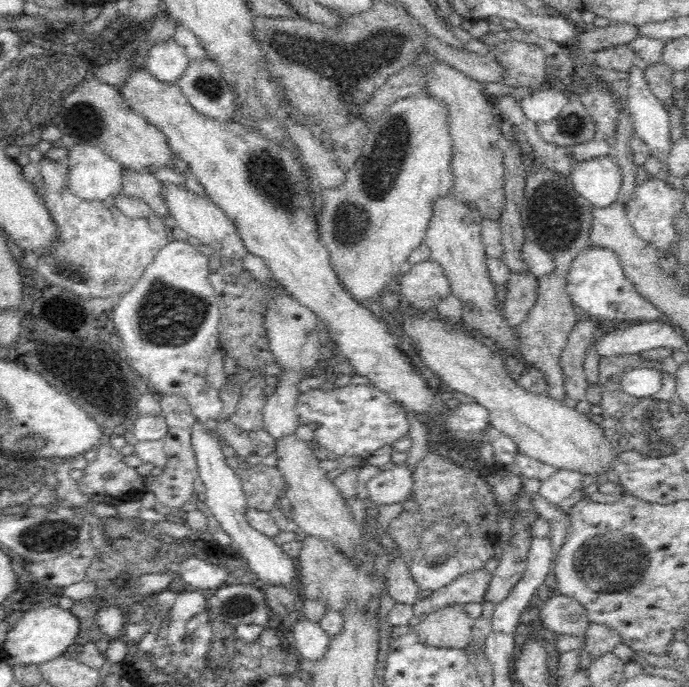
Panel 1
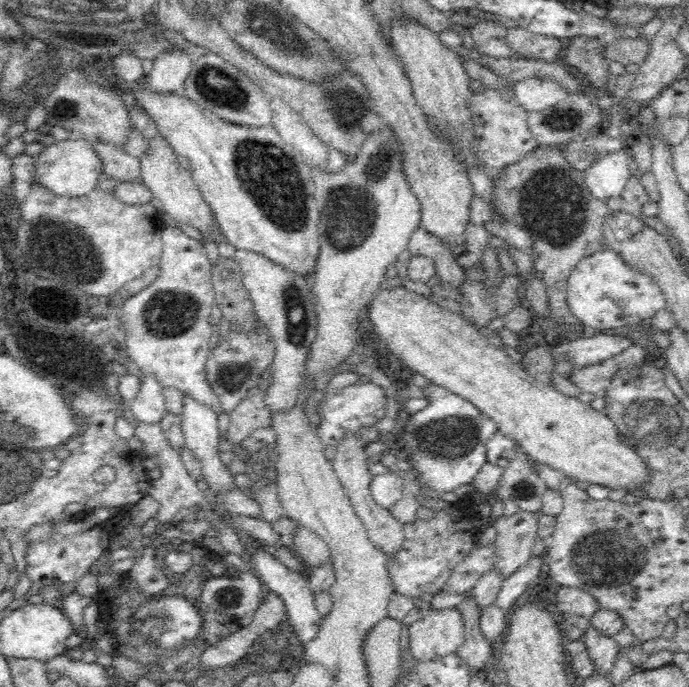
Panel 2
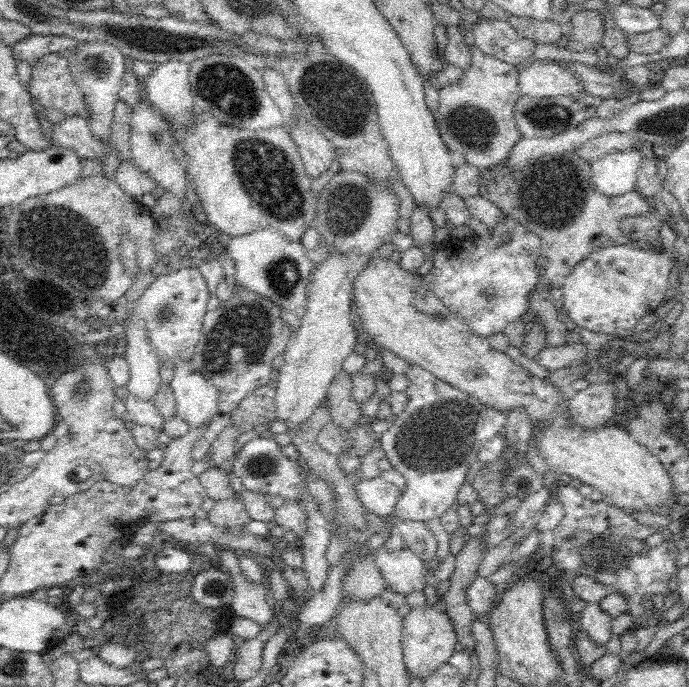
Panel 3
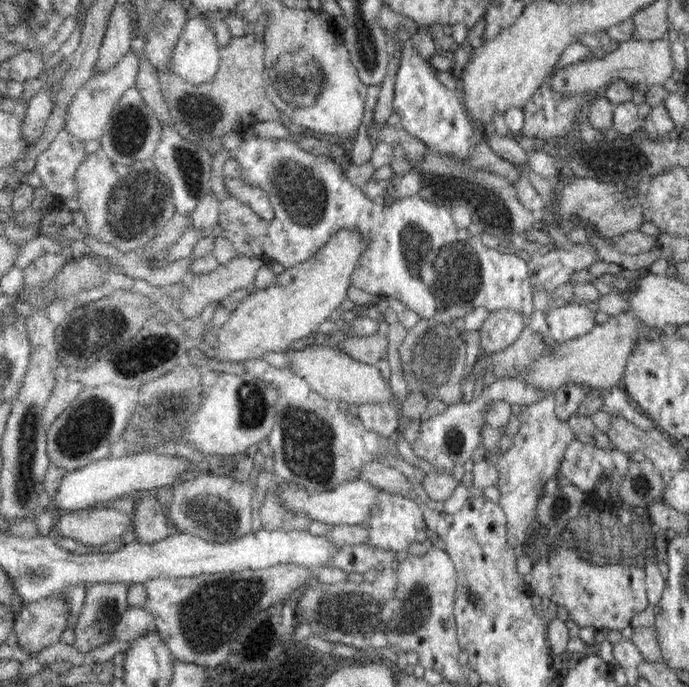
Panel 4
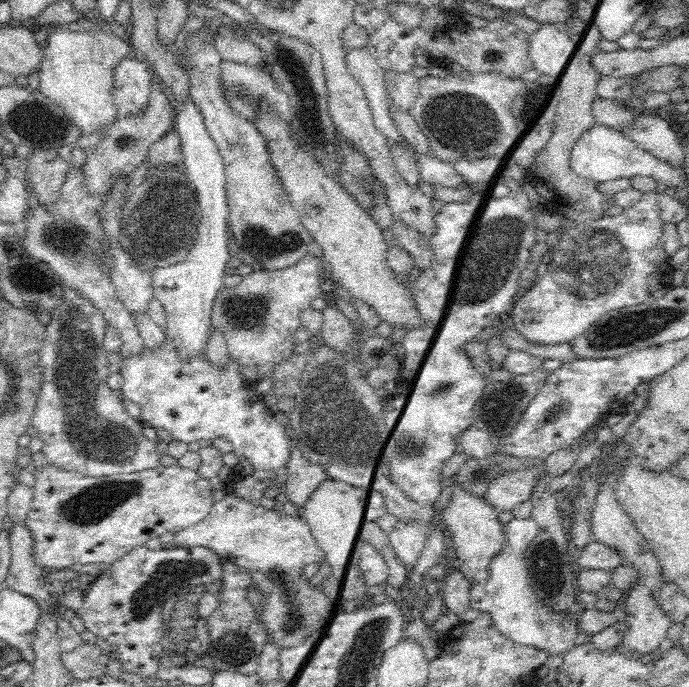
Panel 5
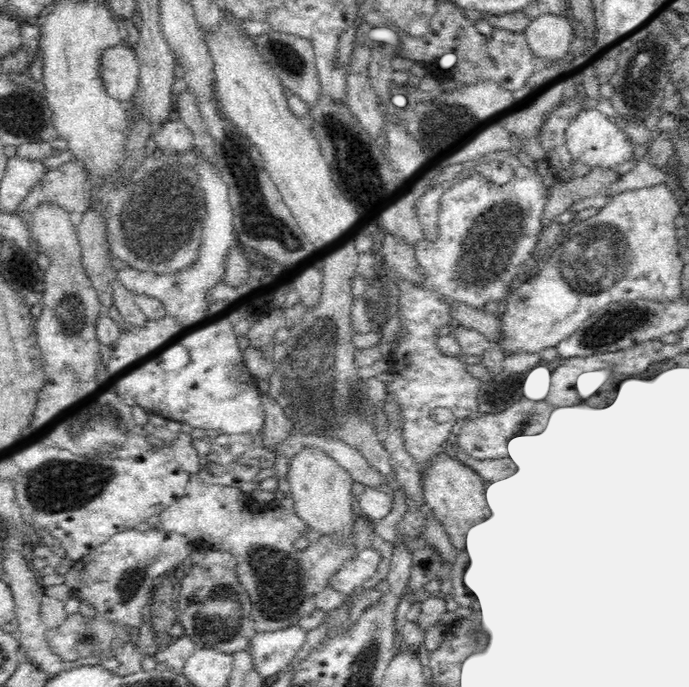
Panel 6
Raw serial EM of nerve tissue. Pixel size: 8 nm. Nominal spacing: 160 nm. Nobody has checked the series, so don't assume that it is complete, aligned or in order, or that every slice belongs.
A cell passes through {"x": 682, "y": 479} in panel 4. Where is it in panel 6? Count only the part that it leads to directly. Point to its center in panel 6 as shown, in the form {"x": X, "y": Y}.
{"x": 211, "y": 670}

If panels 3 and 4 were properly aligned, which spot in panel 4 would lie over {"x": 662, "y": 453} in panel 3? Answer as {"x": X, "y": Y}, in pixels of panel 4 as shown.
{"x": 484, "y": 38}

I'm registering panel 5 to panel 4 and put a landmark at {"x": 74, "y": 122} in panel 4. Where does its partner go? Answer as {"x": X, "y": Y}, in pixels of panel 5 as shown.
{"x": 548, "y": 57}

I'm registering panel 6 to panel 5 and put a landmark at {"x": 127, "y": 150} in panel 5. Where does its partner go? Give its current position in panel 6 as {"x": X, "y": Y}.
{"x": 128, "y": 155}

